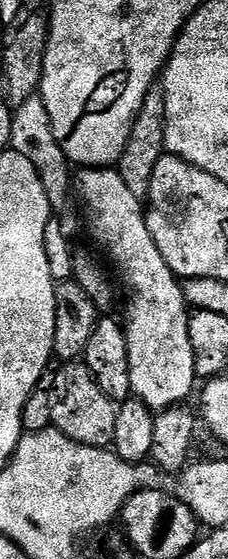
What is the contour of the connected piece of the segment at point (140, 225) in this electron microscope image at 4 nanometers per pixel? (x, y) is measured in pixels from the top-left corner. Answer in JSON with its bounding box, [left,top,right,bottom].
[72,168,196,412]

